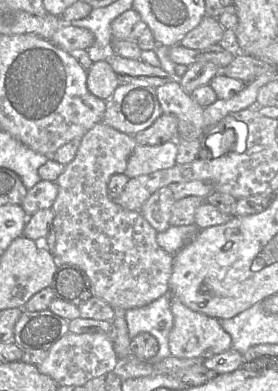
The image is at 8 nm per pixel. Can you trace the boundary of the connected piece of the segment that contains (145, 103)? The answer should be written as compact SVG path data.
M120 84L109 100L103 123L135 136L150 127L163 111L154 88L139 84Z

